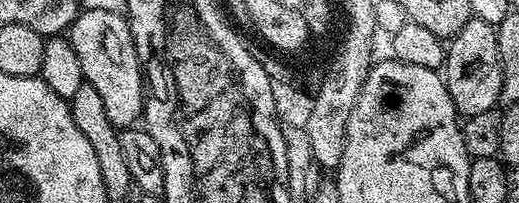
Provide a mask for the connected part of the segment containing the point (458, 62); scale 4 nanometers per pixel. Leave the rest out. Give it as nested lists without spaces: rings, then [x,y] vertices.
[[[469,18],[467,24],[447,43],[442,77],[448,85],[450,100],[457,115],[473,118],[482,112],[497,109],[500,102],[502,68],[498,56],[496,27],[481,18]]]

